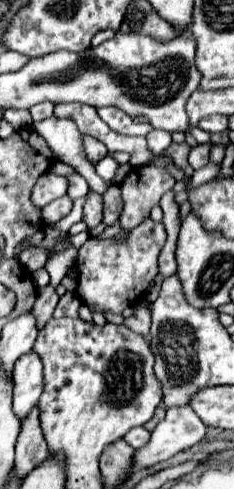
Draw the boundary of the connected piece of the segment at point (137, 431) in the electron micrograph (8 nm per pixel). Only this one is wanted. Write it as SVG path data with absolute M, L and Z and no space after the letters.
M134 427L132 431L128 431L128 435L124 435L124 441L134 447L134 449L140 449L144 445L150 443L150 431L146 431L144 427Z

